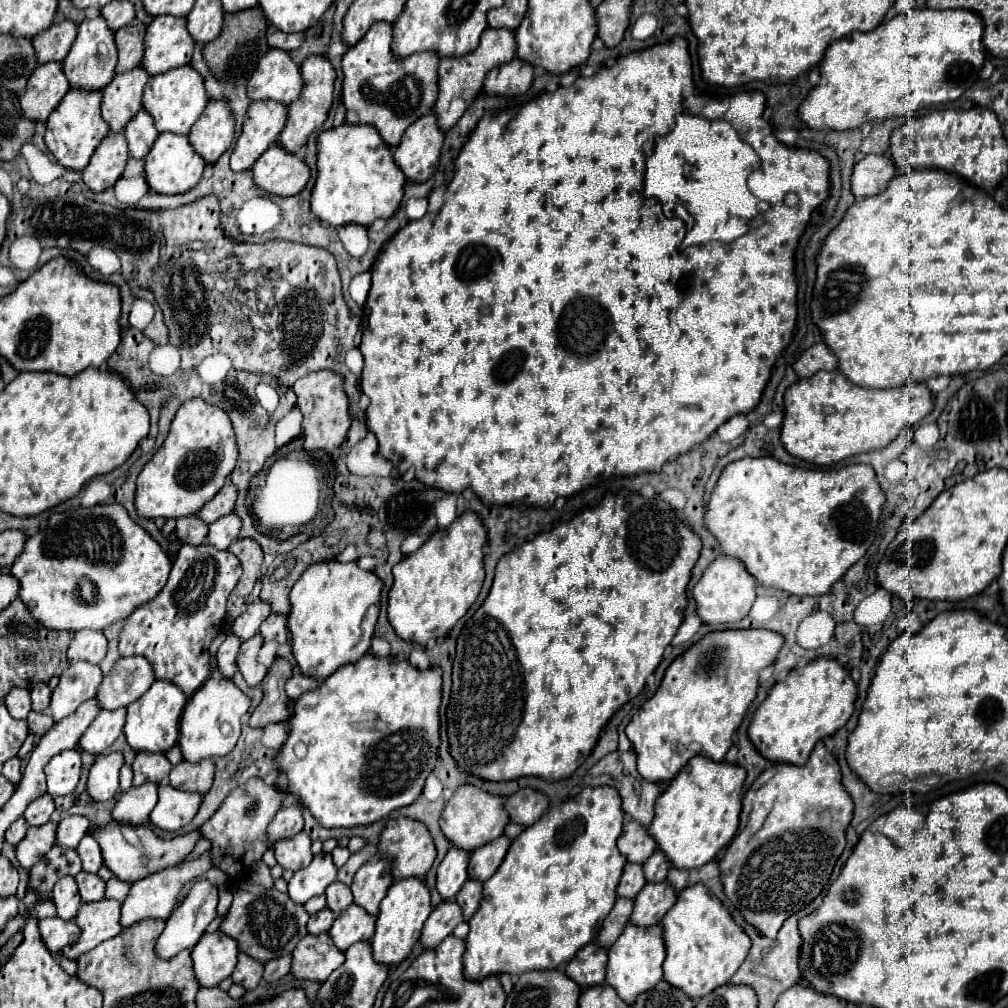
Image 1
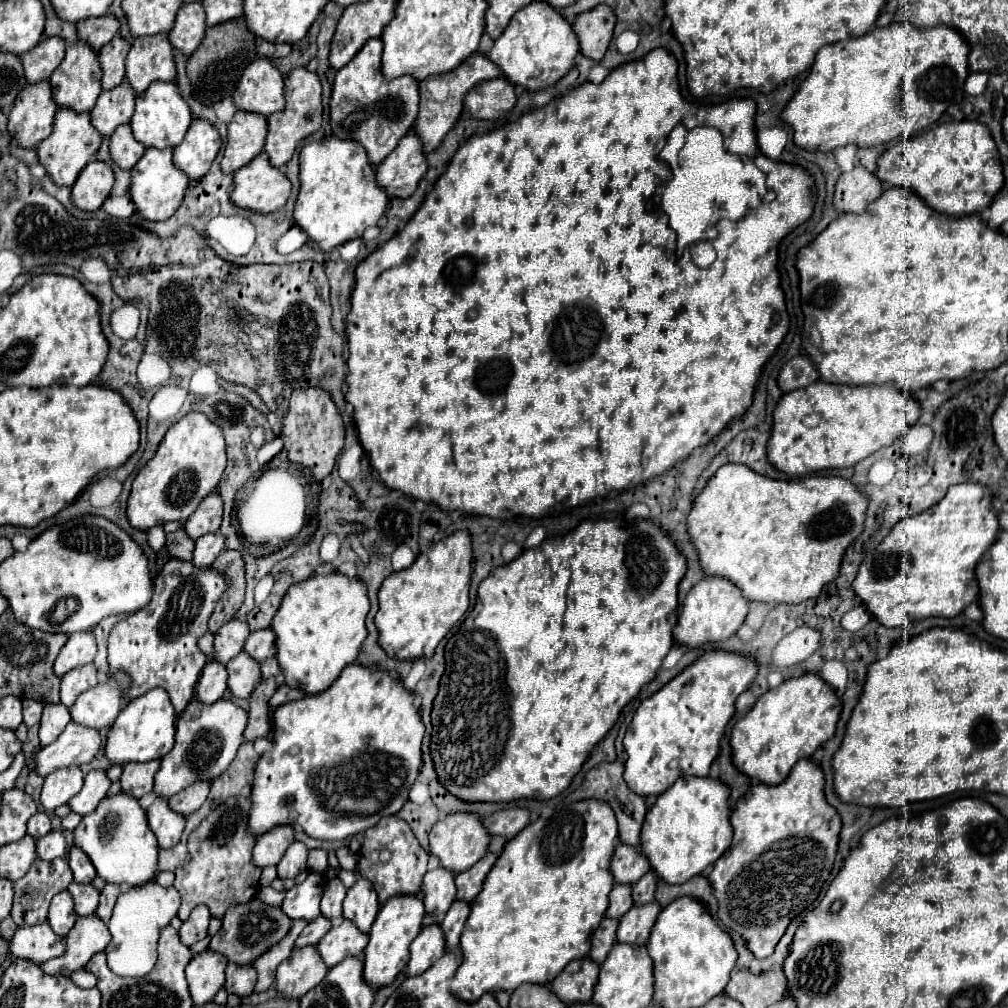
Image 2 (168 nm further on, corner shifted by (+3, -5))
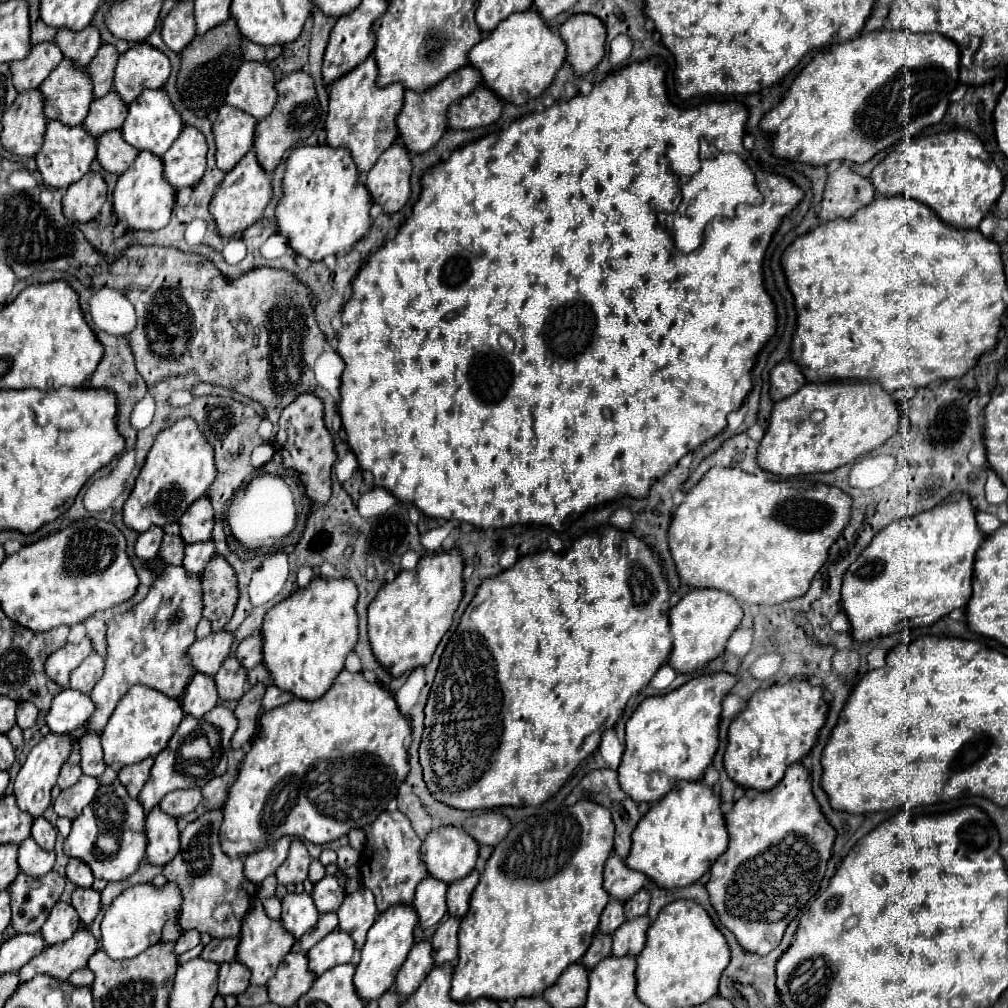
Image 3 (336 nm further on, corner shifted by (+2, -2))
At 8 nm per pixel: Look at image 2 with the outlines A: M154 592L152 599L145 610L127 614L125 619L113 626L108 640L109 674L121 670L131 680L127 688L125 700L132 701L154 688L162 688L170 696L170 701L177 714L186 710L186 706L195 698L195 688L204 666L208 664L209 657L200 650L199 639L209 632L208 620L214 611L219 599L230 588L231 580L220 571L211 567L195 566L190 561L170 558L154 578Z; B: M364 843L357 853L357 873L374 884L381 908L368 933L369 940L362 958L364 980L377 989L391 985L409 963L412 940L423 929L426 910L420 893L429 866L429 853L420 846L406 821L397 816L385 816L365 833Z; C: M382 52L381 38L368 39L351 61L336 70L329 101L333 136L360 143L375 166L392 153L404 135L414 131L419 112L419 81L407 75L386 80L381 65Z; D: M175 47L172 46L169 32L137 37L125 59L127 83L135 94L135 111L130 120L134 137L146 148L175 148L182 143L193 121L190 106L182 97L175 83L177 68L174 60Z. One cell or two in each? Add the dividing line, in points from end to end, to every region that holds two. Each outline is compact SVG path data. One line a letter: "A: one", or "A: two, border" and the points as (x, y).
A: one
B: two, border (419, 895), (395, 894), (381, 904)
C: one
D: two, border (174, 81), (154, 80), (137, 94)

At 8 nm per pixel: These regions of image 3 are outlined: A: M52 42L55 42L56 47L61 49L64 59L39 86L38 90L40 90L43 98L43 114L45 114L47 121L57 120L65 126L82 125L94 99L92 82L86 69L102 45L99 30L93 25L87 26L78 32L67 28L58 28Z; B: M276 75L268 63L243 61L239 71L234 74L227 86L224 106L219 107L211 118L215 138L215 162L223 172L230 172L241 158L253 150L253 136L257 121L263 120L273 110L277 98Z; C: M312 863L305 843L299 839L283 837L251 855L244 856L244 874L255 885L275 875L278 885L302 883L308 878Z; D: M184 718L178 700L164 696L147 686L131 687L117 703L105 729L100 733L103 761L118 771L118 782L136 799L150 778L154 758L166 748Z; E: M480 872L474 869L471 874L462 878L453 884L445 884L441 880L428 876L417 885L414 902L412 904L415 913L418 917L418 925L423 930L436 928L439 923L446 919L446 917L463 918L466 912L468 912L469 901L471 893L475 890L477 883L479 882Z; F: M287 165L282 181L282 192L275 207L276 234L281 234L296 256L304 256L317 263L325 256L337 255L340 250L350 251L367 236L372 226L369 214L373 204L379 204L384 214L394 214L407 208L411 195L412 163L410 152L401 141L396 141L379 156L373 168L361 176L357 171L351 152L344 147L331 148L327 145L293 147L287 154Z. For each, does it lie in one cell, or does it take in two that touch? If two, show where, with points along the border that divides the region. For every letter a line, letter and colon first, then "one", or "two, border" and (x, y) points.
A: two, border (64, 58), (67, 57), (77, 67), (85, 69)
B: two, border (224, 103), (246, 111), (256, 121)
C: two, border (292, 839), (285, 859), (276, 868), (274, 874)
D: two, border (153, 759), (147, 757), (117, 768)
E: two, border (448, 885), (445, 895), (447, 915)
F: two, border (362, 176), (361, 183), (374, 203)

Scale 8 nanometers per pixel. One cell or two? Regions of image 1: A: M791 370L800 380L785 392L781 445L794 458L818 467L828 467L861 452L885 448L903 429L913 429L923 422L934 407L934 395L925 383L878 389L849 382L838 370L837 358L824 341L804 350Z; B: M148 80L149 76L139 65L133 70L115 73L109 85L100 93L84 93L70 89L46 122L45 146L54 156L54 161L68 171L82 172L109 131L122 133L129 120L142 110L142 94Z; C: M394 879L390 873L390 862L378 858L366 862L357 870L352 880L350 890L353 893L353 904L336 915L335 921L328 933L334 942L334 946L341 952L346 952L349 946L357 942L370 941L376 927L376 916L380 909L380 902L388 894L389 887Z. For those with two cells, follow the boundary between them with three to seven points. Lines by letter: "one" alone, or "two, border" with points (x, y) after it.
A: two, border (837, 369), (820, 370), (810, 377), (802, 377), (800, 379)
B: two, border (101, 92), (100, 115), (110, 129)
C: two, border (354, 903), (365, 911), (375, 916)

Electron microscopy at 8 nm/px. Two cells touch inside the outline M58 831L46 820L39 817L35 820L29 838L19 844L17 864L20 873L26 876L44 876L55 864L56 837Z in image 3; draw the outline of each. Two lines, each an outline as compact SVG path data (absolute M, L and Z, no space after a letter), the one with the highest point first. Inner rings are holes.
M39 817L32 825L30 838L33 838L41 849L54 851L57 834L58 831L45 817Z
M26 838L18 845L17 864L20 873L26 876L44 876L55 864L55 851L45 851L35 843L33 838Z

